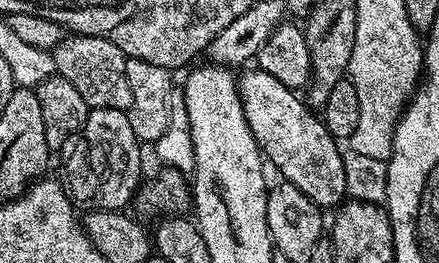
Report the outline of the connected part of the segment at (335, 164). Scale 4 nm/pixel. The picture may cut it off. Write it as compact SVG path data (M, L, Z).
M251 69L238 79L242 109L246 113L246 125L254 133L254 141L267 162L276 166L279 178L294 185L310 197L321 209L336 209L345 202L348 194L342 147L326 129L323 118L300 99L293 88L270 77L270 73Z

